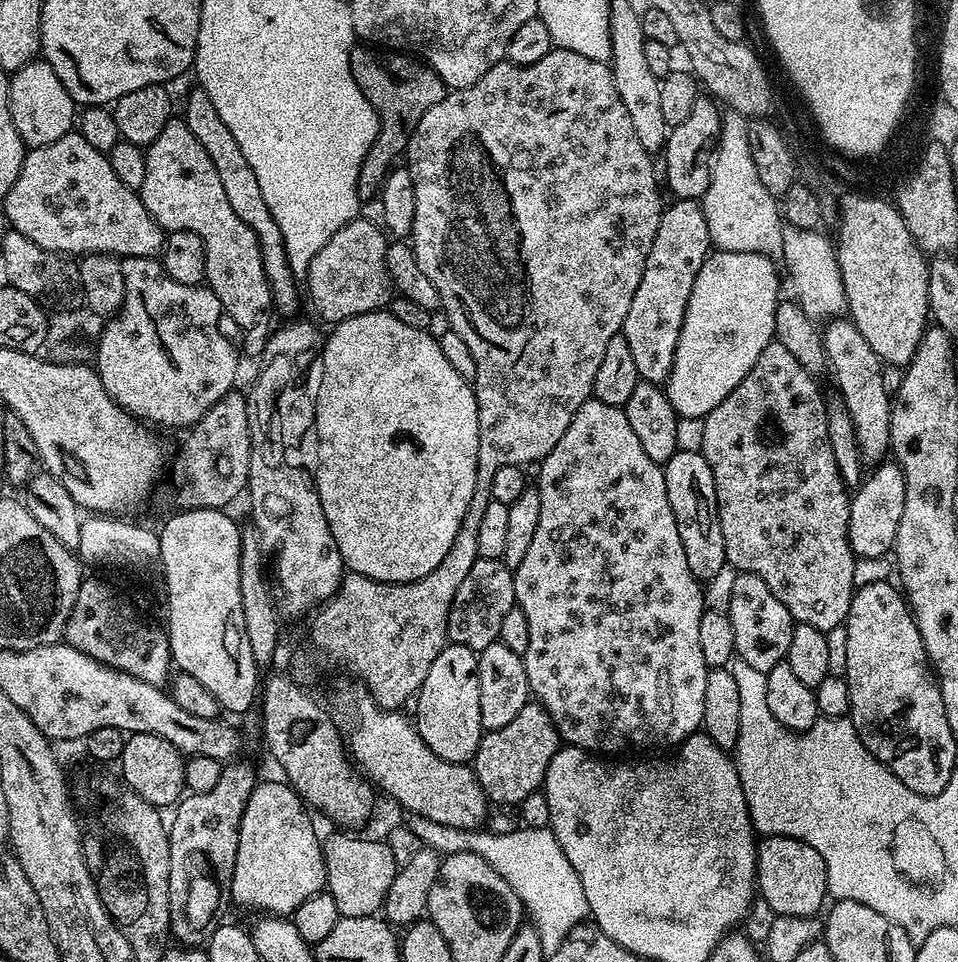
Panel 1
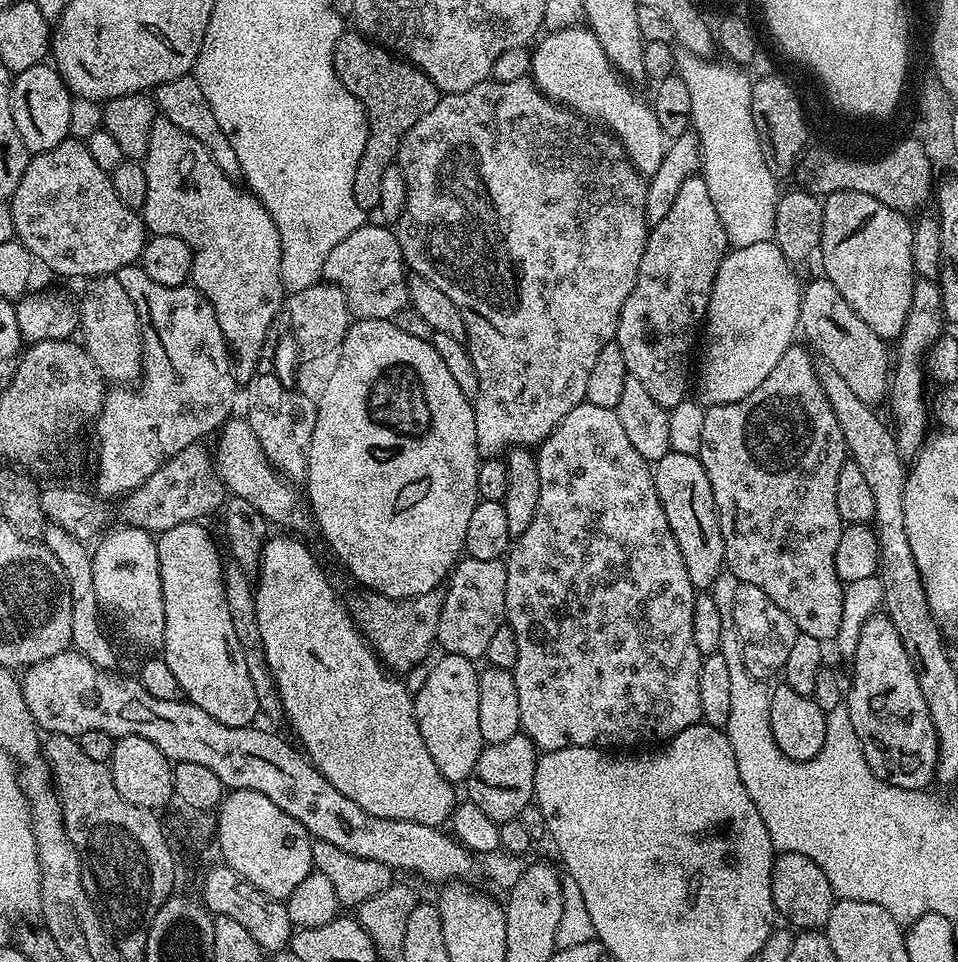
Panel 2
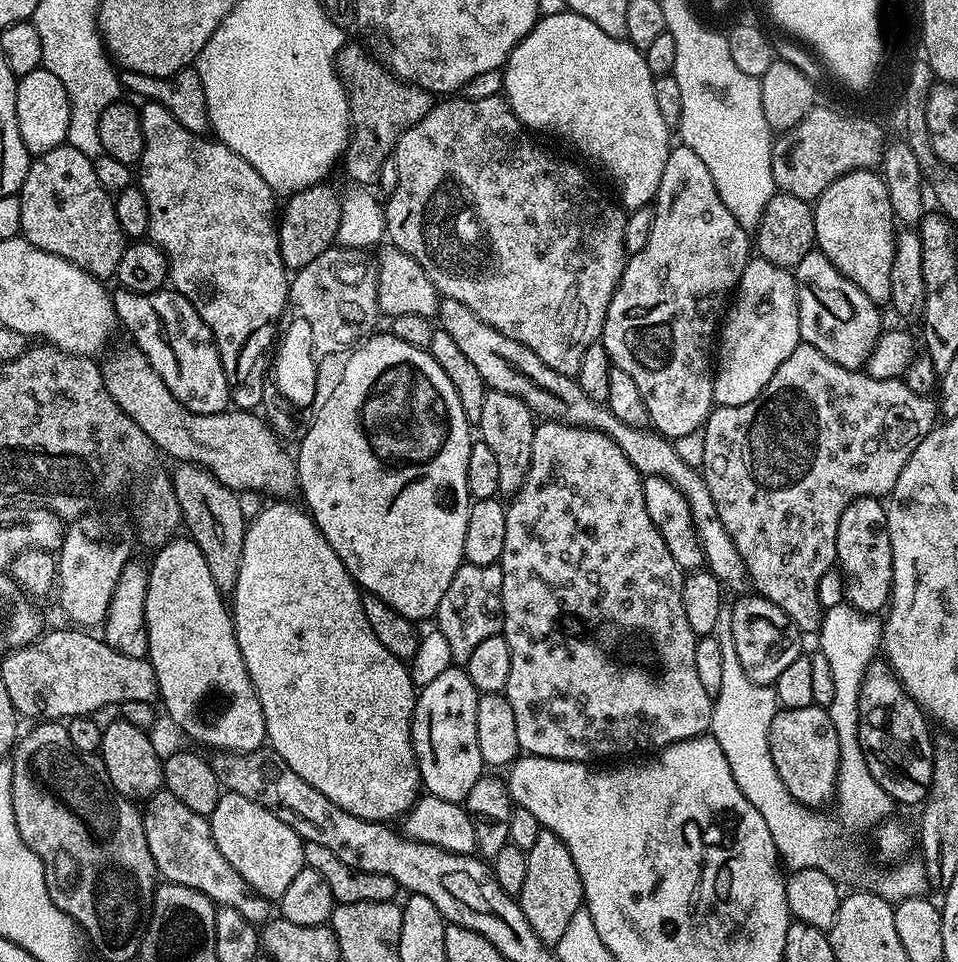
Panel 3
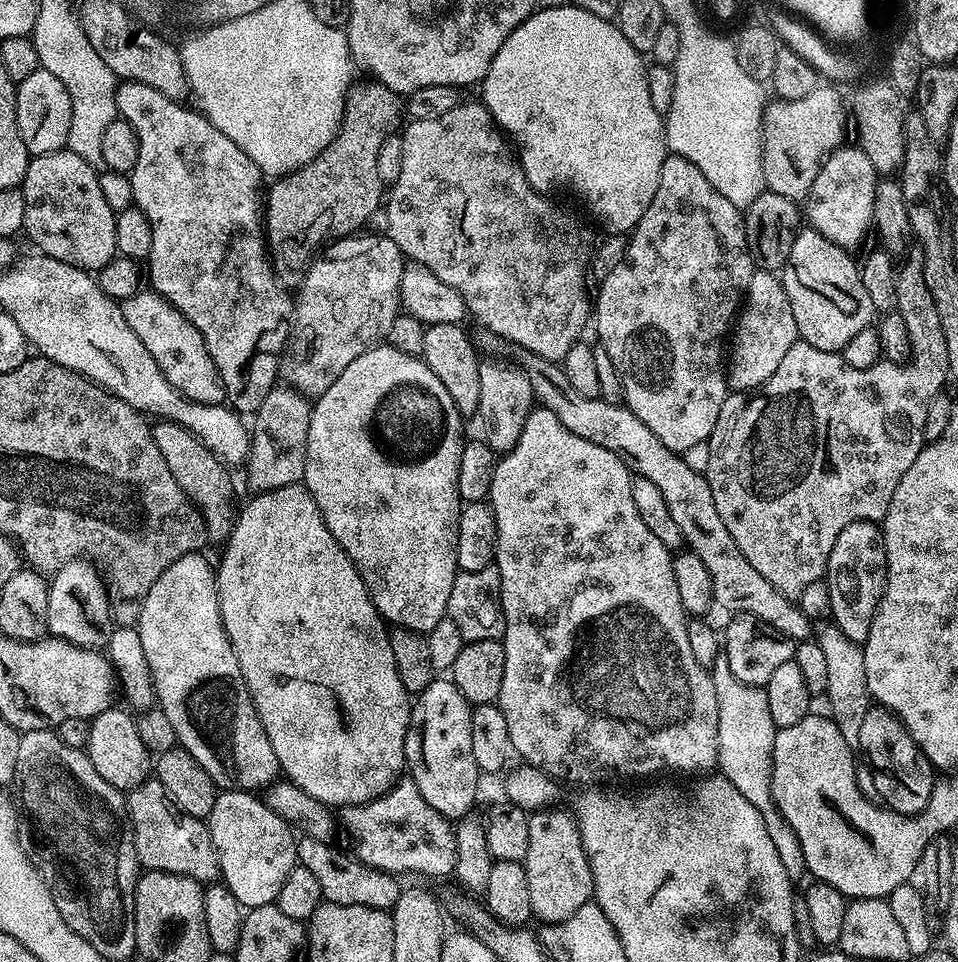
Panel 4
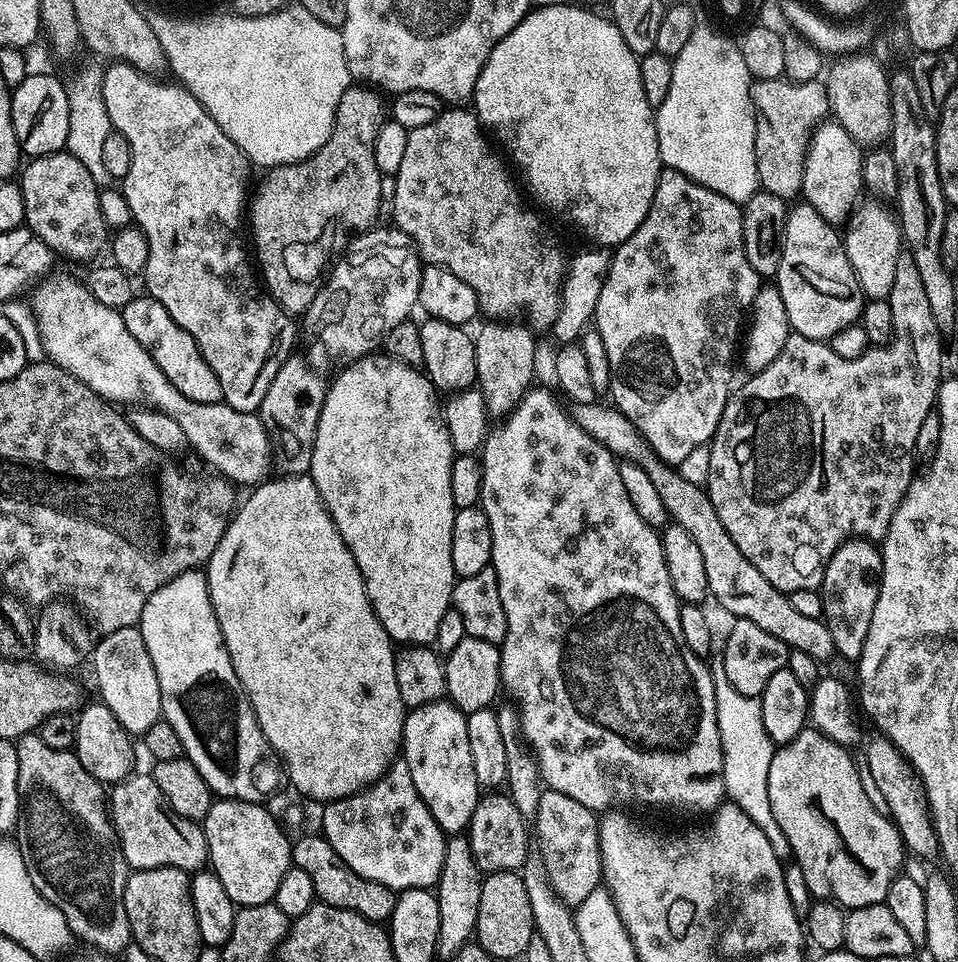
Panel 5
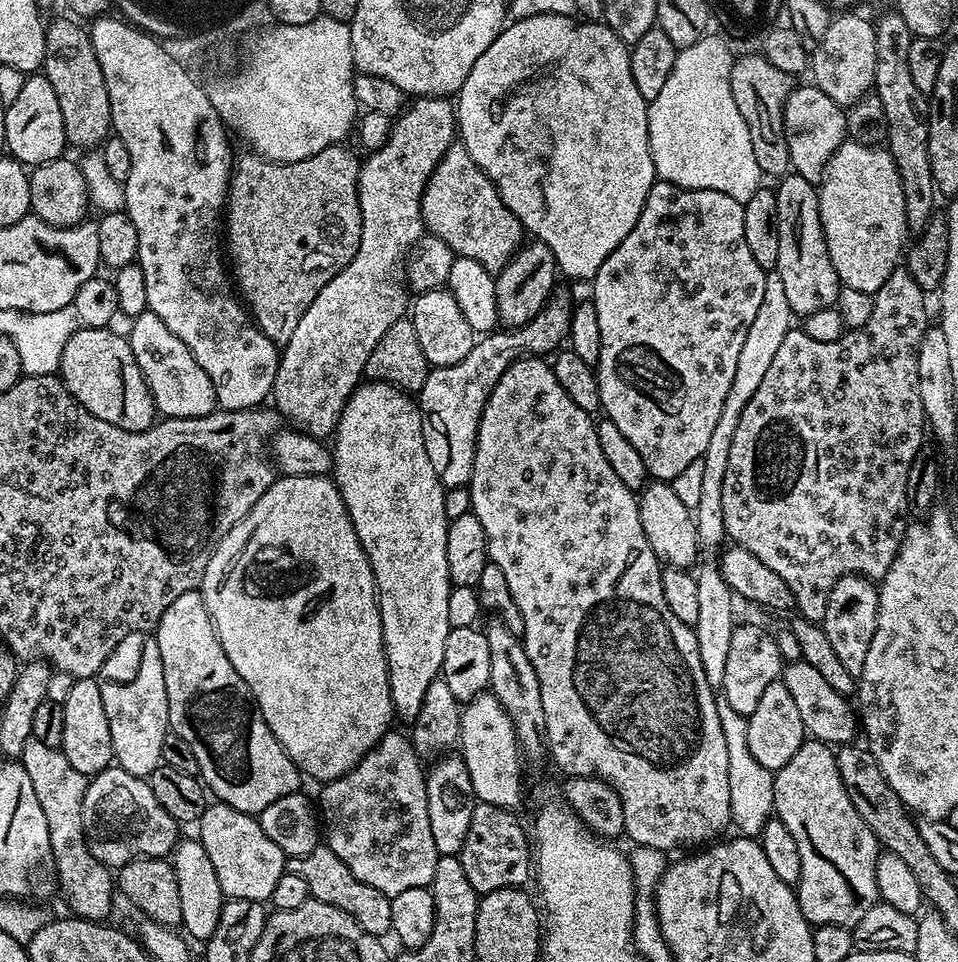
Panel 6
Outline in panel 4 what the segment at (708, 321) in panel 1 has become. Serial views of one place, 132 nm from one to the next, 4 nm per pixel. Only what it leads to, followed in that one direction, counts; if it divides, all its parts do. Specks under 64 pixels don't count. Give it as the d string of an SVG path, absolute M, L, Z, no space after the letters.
M753 271L750 286L744 293L742 307L730 332L732 357L726 360L726 383L729 389L744 394L761 388L782 363L790 346L798 343L794 310L790 310L790 298L784 289L784 281L777 273Z

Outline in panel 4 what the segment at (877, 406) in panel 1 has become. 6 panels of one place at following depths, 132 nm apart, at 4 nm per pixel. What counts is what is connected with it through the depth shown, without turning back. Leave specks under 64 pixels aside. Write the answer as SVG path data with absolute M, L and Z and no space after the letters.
M810 226L801 227L794 238L794 246L790 246L790 258L784 263L782 279L786 294L790 298L790 310L794 310L796 335L803 343L818 350L840 352L846 342L850 342L850 338L858 334L858 330L873 323L874 309L870 294L866 294L866 286L860 277L860 264L852 261L852 256L853 253L849 249L830 242L830 238L818 234Z

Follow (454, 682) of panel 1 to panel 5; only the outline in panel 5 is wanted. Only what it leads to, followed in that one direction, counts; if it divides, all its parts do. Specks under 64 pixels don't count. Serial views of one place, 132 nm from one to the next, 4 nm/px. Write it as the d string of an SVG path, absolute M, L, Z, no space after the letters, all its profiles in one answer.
M445 699L422 708L413 708L404 718L402 759L410 766L414 787L422 794L422 802L434 814L434 822L445 834L465 831L478 806L482 786L474 774L474 754L470 754L470 734L466 734L468 718Z

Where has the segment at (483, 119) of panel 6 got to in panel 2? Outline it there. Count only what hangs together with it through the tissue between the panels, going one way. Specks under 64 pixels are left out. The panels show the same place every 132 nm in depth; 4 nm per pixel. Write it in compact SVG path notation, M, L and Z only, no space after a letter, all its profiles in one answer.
M587 26L558 28L549 31L547 35L531 49L530 78L532 81L539 86L541 92L548 99L555 100L557 104L564 105L565 108L584 117L585 120L595 122L611 132L619 140L620 145L624 147L630 162L639 170L640 175L645 178L652 176L654 170L658 170L658 166L662 166L666 137L662 126L658 126L658 118L654 118L651 103L645 97L643 100L632 89L635 87L616 71L610 58L606 58L606 50L602 50L598 38L594 38L591 28Z

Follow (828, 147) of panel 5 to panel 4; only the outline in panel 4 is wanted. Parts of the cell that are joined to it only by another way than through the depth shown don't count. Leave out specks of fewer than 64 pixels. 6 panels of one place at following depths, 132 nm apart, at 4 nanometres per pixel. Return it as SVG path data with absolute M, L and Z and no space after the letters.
M859 146L848 147L837 148L820 165L818 178L814 178L814 186L810 186L806 197L806 220L815 232L830 238L830 242L856 250L863 242L864 235L867 232L869 235L873 227L872 215L878 174L874 166L870 166L870 158L866 158Z

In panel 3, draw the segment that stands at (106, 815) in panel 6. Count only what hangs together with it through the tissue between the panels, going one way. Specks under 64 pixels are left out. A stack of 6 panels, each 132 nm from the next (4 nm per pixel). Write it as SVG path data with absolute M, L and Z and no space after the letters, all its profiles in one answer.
M161 790L148 797L142 808L144 829L146 830L146 846L150 846L150 854L156 863L156 871L169 884L190 886L190 890L198 890L206 894L213 904L238 910L242 918L252 924L263 926L273 919L274 904L265 896L259 896L249 884L222 858L222 850L212 837L212 826L207 816L194 814L183 802L178 802L174 794Z

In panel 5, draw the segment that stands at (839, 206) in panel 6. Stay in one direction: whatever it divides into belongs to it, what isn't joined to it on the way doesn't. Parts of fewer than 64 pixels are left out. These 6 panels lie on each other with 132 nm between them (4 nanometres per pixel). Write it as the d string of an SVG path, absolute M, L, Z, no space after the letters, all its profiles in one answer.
M876 200L857 203L842 228L846 258L854 268L854 278L868 300L887 300L894 286L894 269L898 267L898 254L902 251L900 221L893 209Z

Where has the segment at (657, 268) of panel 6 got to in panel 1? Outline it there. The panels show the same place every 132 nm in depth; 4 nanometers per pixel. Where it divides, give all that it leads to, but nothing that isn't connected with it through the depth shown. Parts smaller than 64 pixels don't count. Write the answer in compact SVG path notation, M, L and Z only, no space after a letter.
M676 200L665 207L658 222L658 234L654 234L654 242L650 246L650 254L646 254L642 282L638 282L638 290L634 290L634 302L630 302L622 329L626 342L630 342L630 354L638 366L641 380L658 385L667 381L686 306L690 302L690 290L694 288L698 270L702 270L704 261L710 255L711 244L704 209L697 201Z

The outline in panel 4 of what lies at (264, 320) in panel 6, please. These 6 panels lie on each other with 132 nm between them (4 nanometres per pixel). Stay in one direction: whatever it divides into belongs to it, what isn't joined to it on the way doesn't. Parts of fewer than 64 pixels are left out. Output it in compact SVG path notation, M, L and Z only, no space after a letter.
M375 78L365 84L353 83L344 100L344 117L336 137L311 162L304 167L279 177L272 189L266 192L266 243L272 269L285 286L299 285L313 261L312 251L323 249L329 238L343 238L371 221L375 212L381 211L386 196L386 185L379 180L378 156L383 143L401 127L406 104L401 93L390 90Z

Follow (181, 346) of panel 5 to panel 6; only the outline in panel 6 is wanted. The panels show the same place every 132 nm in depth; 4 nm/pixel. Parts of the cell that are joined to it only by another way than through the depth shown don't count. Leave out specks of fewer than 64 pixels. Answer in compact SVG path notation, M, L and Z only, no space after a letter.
M153 312L131 317L130 324L132 329L126 332L130 350L134 350L136 364L146 378L157 413L164 418L202 418L217 411L210 377L198 362L194 362L194 354L190 354L186 342L182 342L182 338L178 338L178 334L174 334L174 330L170 330L170 326Z

